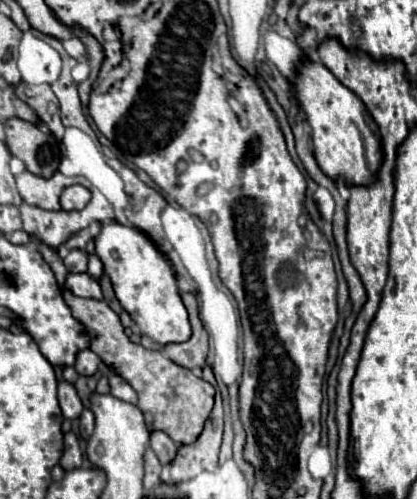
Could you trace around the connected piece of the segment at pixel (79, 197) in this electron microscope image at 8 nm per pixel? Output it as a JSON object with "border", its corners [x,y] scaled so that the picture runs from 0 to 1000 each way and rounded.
{"border":[[[168,371],[149,383],[144,391],[144,411],[149,423],[192,423],[206,415],[206,407],[216,403],[216,383],[197,371]]]}

